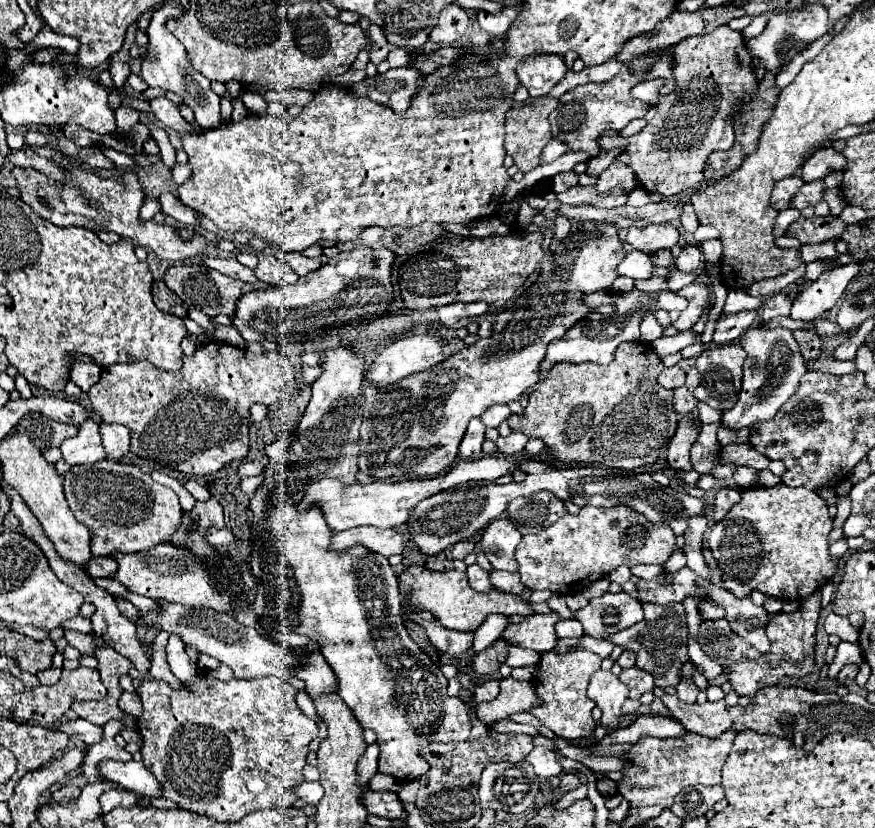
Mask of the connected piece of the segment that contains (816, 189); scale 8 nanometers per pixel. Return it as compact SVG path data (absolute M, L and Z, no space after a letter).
M808 182L798 190L798 196L794 196L794 206L796 210L802 210L806 206L816 206L824 198L824 182Z

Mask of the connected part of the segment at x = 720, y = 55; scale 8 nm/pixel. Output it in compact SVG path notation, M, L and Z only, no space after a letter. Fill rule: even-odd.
M720 26L710 34L704 36L690 36L686 40L682 40L680 44L670 48L672 58L674 58L674 76L678 82L678 88L668 94L668 96L660 96L660 84L662 80L644 80L640 84L636 84L632 88L632 96L638 100L656 100L654 108L658 108L656 116L646 124L646 128L630 138L622 138L618 132L610 130L600 138L600 146L602 150L610 150L610 148L626 148L626 152L622 152L618 156L620 162L628 164L640 186L644 186L648 192L682 192L690 186L696 186L698 182L704 180L704 164L708 160L708 156L716 150L728 150L734 144L734 128L732 128L732 120L736 116L736 112L740 110L740 102L744 94L754 94L758 90L758 82L752 70L752 56L744 44L744 38L740 32L730 30L728 26Z

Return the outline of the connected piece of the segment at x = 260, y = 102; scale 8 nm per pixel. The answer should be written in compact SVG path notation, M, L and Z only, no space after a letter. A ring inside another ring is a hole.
M246 90L246 92L242 94L242 102L244 102L244 106L246 106L250 112L254 112L254 114L264 114L264 112L266 112L266 102L264 102L262 94L258 94L258 92Z

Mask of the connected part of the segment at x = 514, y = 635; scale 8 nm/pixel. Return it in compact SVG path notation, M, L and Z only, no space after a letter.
M556 612L544 616L544 614L534 614L518 624L510 624L502 632L502 640L506 640L512 646L536 650L536 652L550 652L554 650L554 644L558 644L558 636L554 625L561 617Z

